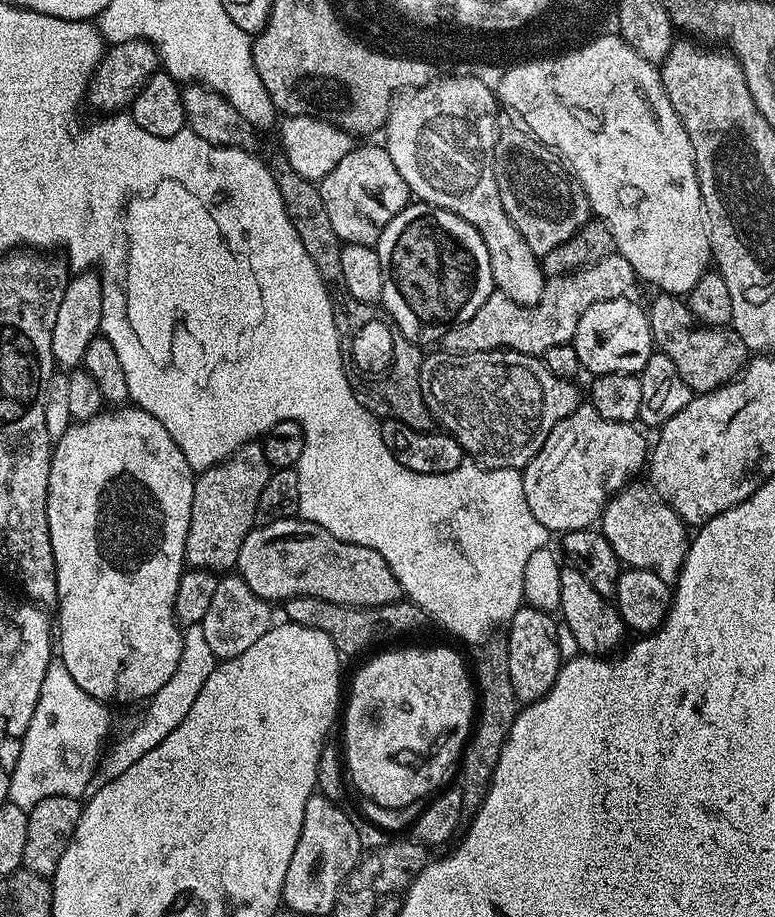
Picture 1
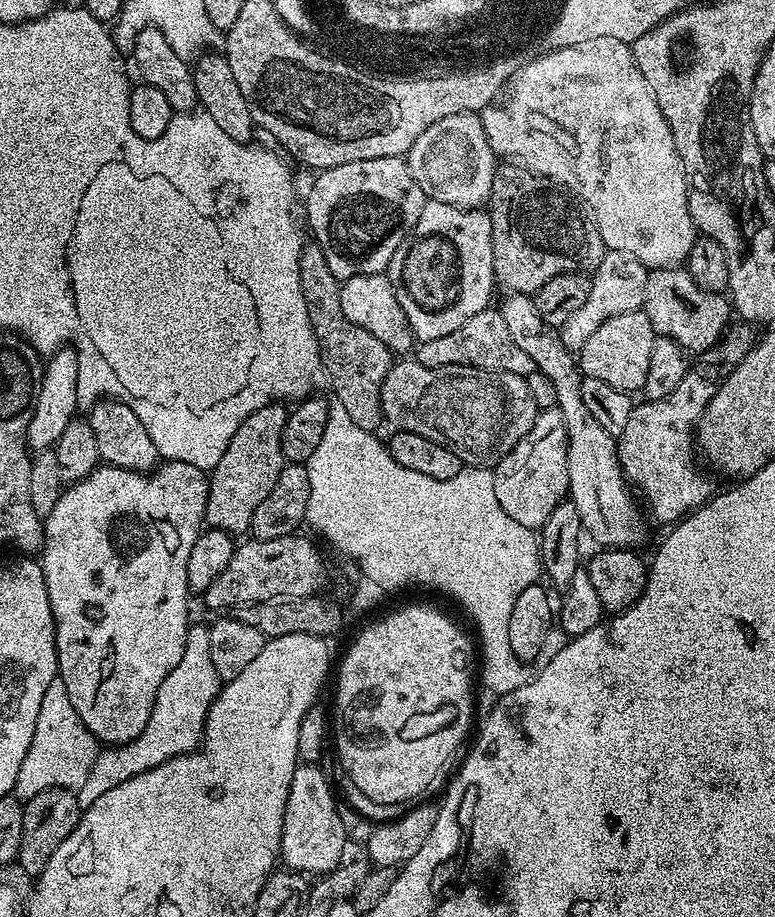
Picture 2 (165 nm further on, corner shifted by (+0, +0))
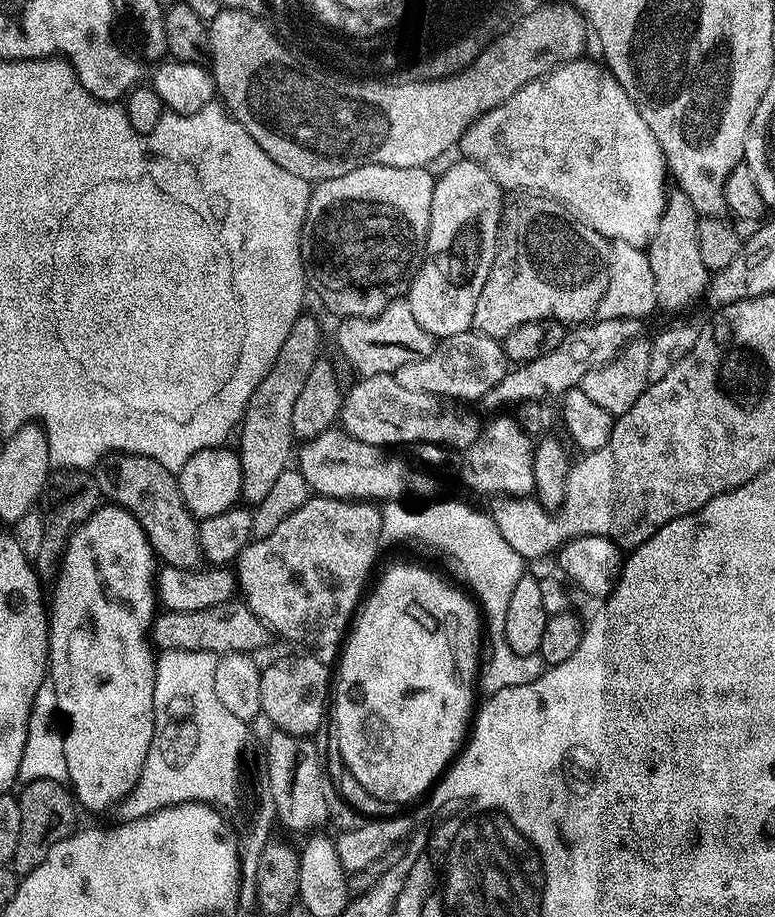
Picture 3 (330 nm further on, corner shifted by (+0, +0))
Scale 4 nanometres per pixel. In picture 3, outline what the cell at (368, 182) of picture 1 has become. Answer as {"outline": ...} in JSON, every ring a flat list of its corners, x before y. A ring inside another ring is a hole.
{"outline":[[362,166,358,170,350,170,350,174,342,174,342,178,330,178,319,181,312,188,312,197,306,201,308,213,304,219,304,238,302,251,307,267,310,269,310,284,316,287,320,300,336,315,336,318,370,318,382,314,394,300,401,299,407,293,420,270,420,263,424,260,424,247,428,241,428,227,430,226,430,206,434,198,436,176,428,173,427,167,399,168,398,166]]}

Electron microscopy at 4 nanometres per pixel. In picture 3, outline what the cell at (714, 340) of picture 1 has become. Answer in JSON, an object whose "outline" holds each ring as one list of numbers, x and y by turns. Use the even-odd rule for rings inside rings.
{"outline":[[679,190,669,191,664,202,664,213,652,241,646,249,650,258,650,270,654,270,656,298,661,309,668,312,684,312,696,299,708,291,710,273,698,244,698,226,701,217,690,198]]}

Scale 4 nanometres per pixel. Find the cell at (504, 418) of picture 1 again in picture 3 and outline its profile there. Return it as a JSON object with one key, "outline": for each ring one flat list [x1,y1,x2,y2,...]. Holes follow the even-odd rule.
{"outline":[[395,375,365,376,357,379,357,384,347,389,344,397,344,405,340,407,339,423,343,431,355,438,358,442,373,444,379,448,396,446,392,444,421,444,422,442,434,442,446,444,449,448,467,450,480,436,482,420,479,420,472,412,467,412,467,407,457,406,442,396,434,394,418,394,418,390,406,390,406,386,398,386]]}

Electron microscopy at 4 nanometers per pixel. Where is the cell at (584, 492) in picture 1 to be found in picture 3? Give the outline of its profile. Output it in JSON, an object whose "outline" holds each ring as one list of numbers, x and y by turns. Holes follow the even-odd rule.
{"outline":[[500,414,497,420,483,425,480,436,466,452,466,468,472,471,472,484,480,492,496,492,497,497,533,495,534,440,511,415]]}

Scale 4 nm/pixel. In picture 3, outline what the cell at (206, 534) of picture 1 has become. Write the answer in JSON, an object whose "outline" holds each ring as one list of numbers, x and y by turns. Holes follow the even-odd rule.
{"outline":[[301,314,290,328,290,334,282,344,274,366,266,374,266,378,258,382,258,390,254,390,250,398,238,432,238,455,242,462,240,494,245,501,249,500,249,505,260,504,262,498,266,498,266,494,274,487,278,474,282,474,290,466,291,460,288,459,291,456,293,459,294,456,294,402,298,402,298,397,302,395,302,385,306,383,310,370,314,370,314,362,321,359,321,356,320,324,314,317]]}

